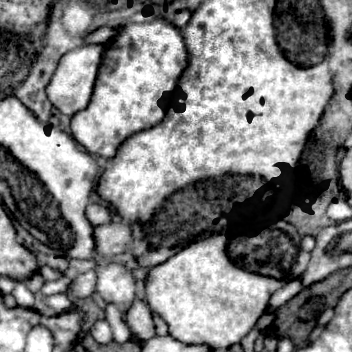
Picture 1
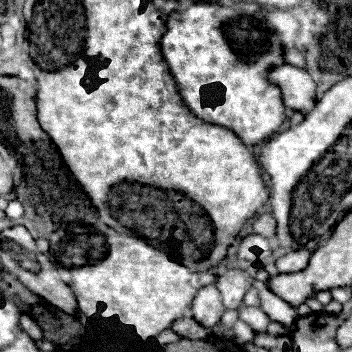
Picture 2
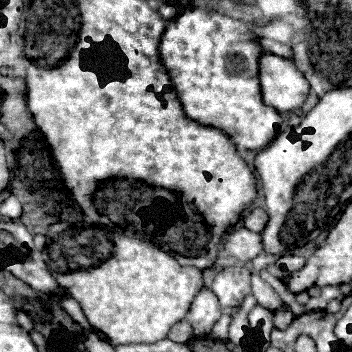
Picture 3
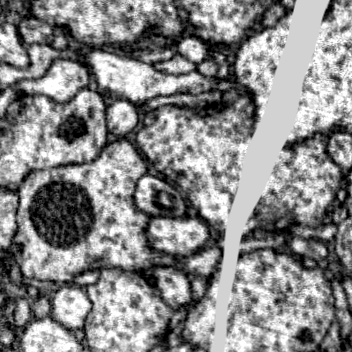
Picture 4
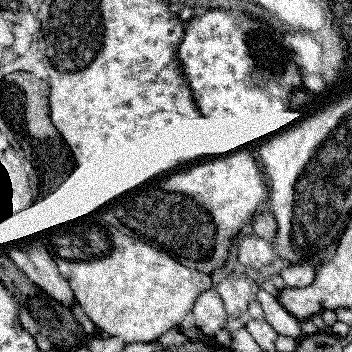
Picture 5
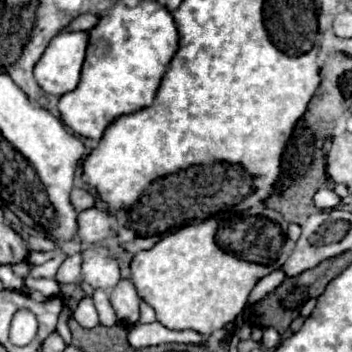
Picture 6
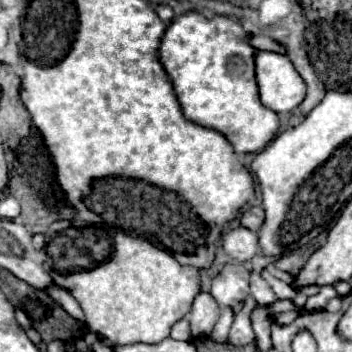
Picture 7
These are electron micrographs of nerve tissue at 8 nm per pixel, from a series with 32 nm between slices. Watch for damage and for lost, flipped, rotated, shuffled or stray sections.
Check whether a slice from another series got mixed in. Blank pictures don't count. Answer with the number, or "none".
4

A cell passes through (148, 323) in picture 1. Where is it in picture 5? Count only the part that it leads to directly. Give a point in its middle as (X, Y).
(210, 315)

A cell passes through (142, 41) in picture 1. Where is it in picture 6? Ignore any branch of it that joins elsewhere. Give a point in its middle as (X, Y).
(126, 52)

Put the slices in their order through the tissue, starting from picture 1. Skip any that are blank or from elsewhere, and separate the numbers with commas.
1, 6, 7, 3, 5, 2

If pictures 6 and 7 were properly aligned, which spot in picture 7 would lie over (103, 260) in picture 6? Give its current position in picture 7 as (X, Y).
(226, 277)

